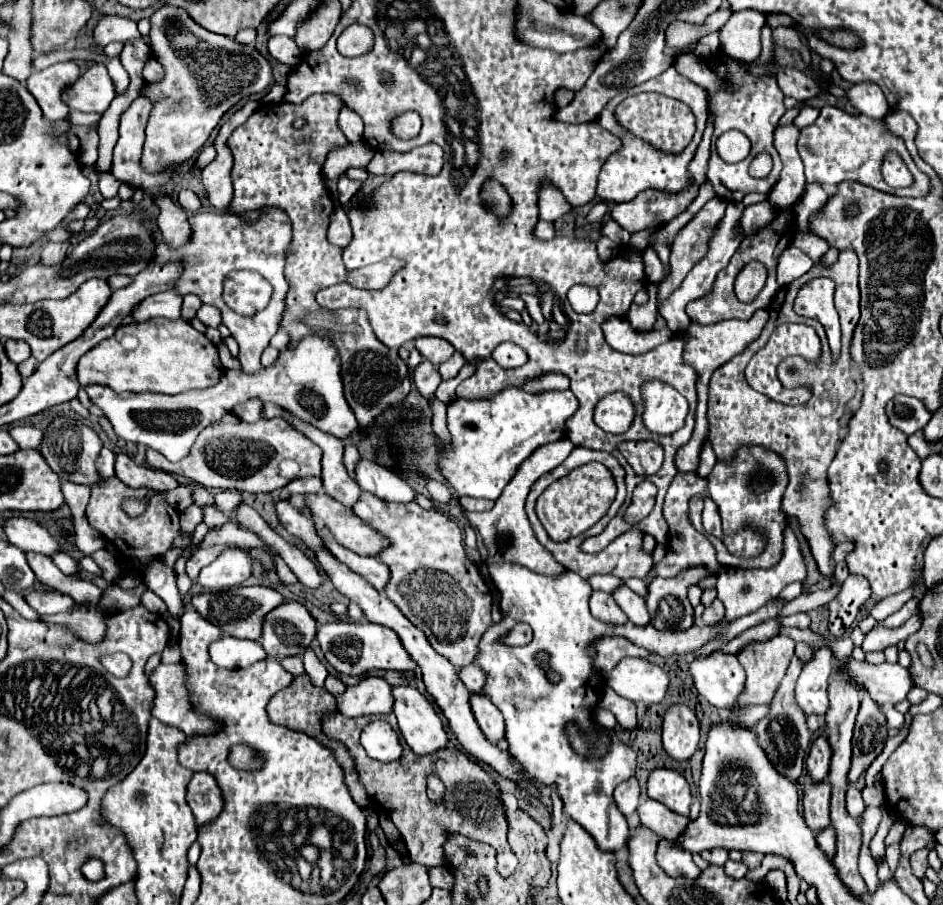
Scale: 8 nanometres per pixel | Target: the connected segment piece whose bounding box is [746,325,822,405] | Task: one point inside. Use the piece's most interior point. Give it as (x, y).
(787, 340)

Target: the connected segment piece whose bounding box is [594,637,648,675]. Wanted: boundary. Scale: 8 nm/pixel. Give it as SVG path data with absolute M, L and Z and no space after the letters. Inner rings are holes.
M604 637L594 643L594 669L606 675L622 657L646 657L648 651L622 637Z

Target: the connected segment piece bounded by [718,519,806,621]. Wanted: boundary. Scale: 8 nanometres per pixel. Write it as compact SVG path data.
M792 519L786 521L784 529L784 557L778 565L772 569L734 569L734 567L724 567L718 573L718 599L726 607L726 617L724 621L732 621L736 617L748 615L756 611L758 607L766 605L770 599L778 597L780 591L792 583L792 581L804 581L806 579L806 563L804 555L800 551L800 541L792 529Z

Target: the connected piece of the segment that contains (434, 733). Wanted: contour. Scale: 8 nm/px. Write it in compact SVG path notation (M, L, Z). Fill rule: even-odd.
M392 687L392 697L400 733L414 753L428 755L448 745L448 735L440 717L416 687Z

